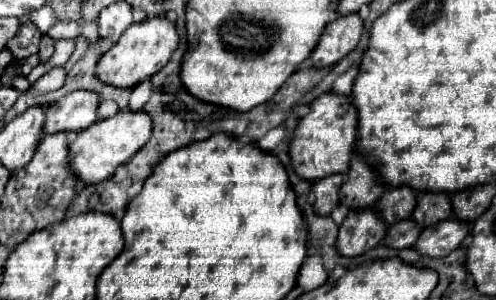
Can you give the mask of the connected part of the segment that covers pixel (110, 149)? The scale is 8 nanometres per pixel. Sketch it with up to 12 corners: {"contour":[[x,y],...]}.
{"contour":[[120,111],[70,143],[84,183],[114,175],[152,135],[146,111]]}

